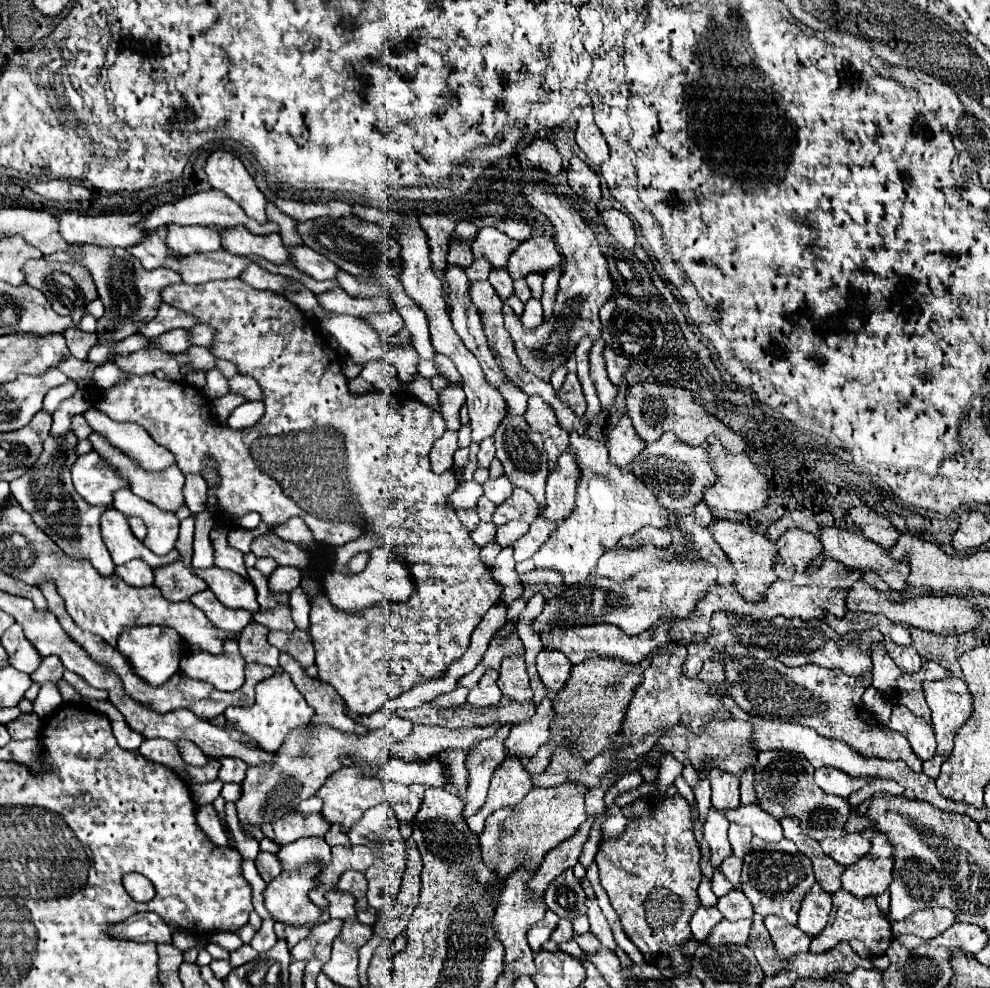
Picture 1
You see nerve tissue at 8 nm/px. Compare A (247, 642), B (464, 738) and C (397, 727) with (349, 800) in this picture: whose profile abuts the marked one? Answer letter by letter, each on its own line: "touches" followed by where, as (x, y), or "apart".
A: apart
B: touches (326, 779)
C: apart

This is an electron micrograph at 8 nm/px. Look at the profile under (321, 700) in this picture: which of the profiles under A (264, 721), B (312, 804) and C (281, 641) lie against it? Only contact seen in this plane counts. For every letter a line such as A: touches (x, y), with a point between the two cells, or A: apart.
A: touches (301, 695)
B: apart
C: touches (294, 658)

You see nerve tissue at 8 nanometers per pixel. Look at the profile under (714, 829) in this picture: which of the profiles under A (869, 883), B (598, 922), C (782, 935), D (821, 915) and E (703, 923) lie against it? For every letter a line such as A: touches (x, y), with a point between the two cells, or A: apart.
A: apart
B: apart
C: apart
D: apart
E: apart

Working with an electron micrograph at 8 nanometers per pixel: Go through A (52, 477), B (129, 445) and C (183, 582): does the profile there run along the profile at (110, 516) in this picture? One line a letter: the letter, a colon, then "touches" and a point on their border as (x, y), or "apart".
A: touches (103, 540)
B: apart
C: touches (167, 564)

